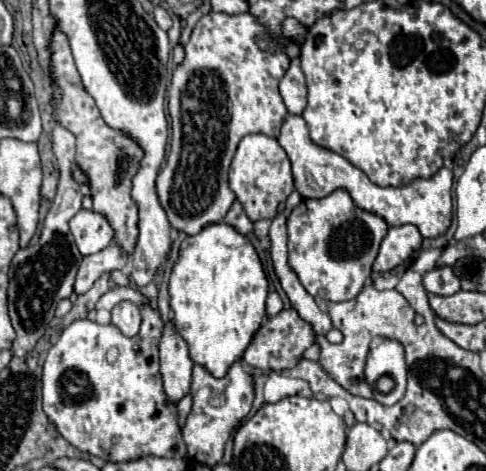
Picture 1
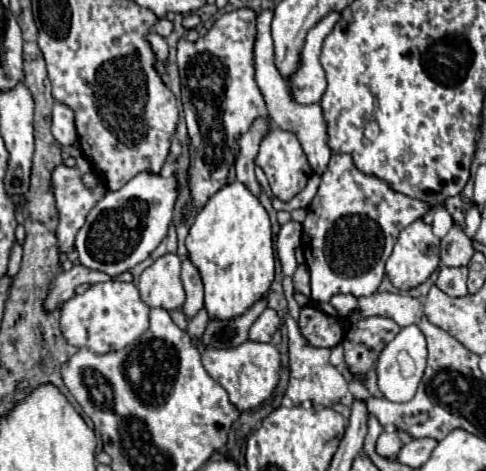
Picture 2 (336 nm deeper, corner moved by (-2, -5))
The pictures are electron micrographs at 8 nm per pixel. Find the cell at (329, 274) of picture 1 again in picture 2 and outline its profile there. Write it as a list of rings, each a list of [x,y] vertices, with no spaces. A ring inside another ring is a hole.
[[[334,153],[302,223],[302,249],[312,279],[312,299],[326,303],[338,293],[372,295],[382,283],[384,263],[398,233],[428,209],[430,203],[398,193],[376,175],[358,171],[348,153]]]

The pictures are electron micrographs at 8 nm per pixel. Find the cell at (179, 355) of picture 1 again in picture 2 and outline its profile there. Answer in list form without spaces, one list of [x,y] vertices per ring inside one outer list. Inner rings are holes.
[[[188,257],[182,261],[180,279],[182,279],[184,291],[186,291],[186,303],[184,303],[182,311],[186,313],[188,319],[192,319],[204,307],[204,283],[202,283],[198,269],[194,267],[194,263]]]

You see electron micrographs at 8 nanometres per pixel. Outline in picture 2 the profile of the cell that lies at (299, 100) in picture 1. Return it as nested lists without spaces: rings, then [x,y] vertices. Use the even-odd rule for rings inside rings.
[[[340,13],[326,15],[306,37],[298,73],[294,73],[294,77],[290,77],[294,101],[298,101],[300,105],[318,103],[324,95],[326,77],[324,77],[324,69],[320,65],[320,49],[322,49],[324,39],[330,35],[334,25],[338,23],[338,19],[340,19]]]

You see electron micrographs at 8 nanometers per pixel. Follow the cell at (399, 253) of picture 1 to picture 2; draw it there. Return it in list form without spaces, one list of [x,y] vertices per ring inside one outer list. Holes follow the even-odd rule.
[[[422,219],[410,223],[406,229],[402,229],[394,251],[390,259],[386,261],[386,275],[390,277],[392,285],[400,291],[410,291],[412,287],[422,285],[434,269],[440,265],[440,239],[432,233],[432,225],[424,223]]]

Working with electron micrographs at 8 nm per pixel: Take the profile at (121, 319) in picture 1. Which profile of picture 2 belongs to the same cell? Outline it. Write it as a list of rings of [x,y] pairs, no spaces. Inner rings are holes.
[[[108,279],[90,285],[84,293],[74,293],[60,311],[60,331],[66,341],[78,349],[86,347],[96,355],[120,351],[132,345],[148,329],[150,307],[140,299],[134,283]]]

